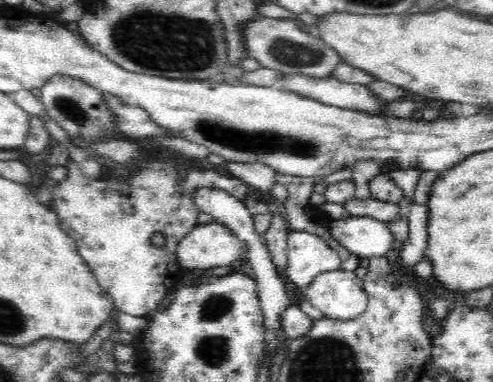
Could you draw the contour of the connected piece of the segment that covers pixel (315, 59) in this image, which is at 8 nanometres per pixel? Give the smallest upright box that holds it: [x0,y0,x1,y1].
[243,18,344,78]

